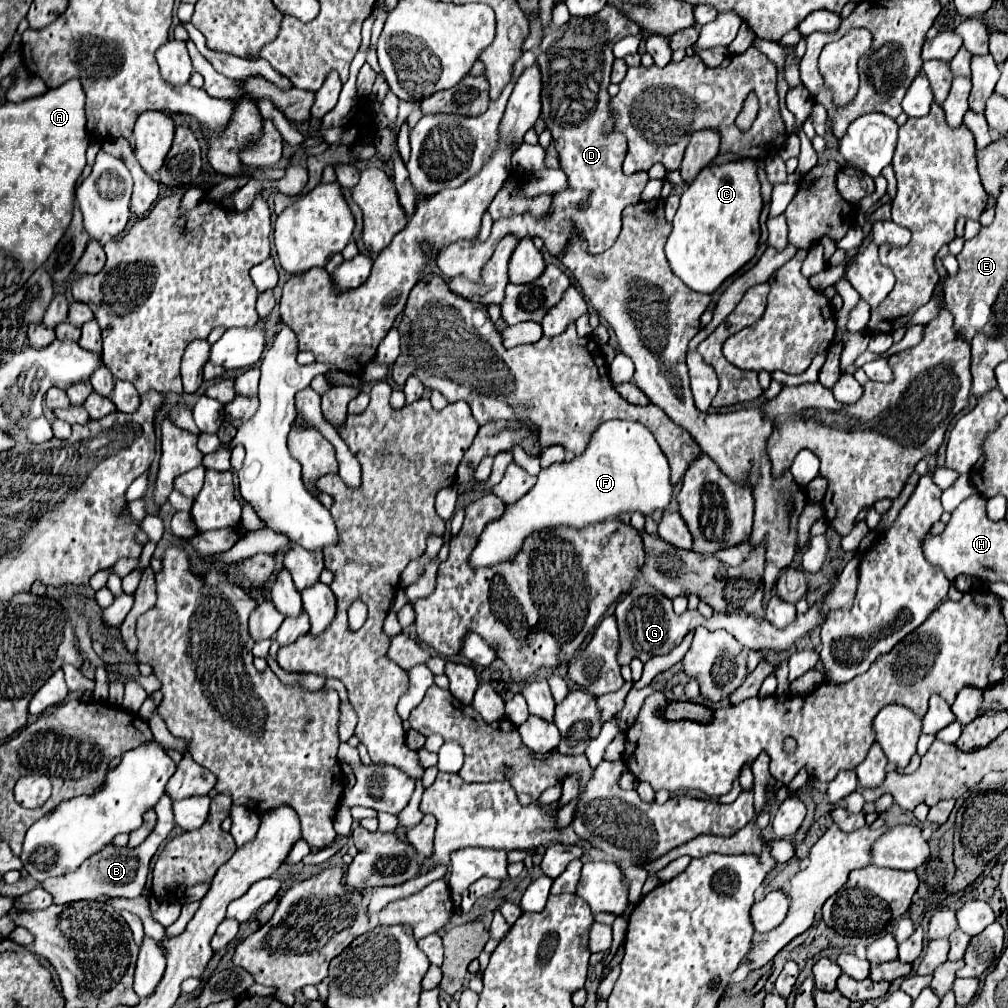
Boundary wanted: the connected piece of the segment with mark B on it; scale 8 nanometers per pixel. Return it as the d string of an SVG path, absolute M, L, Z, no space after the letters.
M167 794L159 800L155 812L157 812L157 826L141 846L115 848L113 844L109 844L109 848L103 848L97 856L91 856L89 860L85 860L85 864L81 864L81 868L77 872L71 872L69 876L57 876L53 880L45 880L41 886L53 894L55 904L67 904L67 902L75 902L75 900L101 900L103 896L109 896L109 898L113 898L113 896L123 896L123 898L141 896L141 892L145 888L143 880L147 882L149 862L151 862L153 854L157 852L157 848L161 846L161 842L165 842L169 832L175 828L173 800Z

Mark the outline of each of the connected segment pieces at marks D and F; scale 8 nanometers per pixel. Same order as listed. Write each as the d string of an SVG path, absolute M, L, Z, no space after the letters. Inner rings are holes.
M605 6L601 12L589 16L589 18L579 18L573 16L567 24L563 24L561 28L549 28L545 32L545 38L539 46L539 54L537 54L537 62L541 66L541 74L543 74L543 92L541 92L541 102L543 102L543 110L541 116L547 124L547 128L553 134L555 140L555 148L559 152L561 158L561 168L565 170L567 178L569 178L569 192L561 192L553 196L553 204L549 214L545 216L545 220L533 220L529 214L525 216L513 216L509 220L497 220L493 224L491 236L487 238L487 242L473 242L469 244L469 240L459 240L457 244L451 244L449 248L443 248L439 258L437 258L437 266L441 272L447 274L455 274L455 276L463 276L471 282L479 282L481 278L481 270L483 266L489 262L489 258L495 252L495 246L499 244L499 240L509 234L509 232L517 232L517 236L541 236L545 240L545 248L559 256L565 250L565 242L571 236L571 226L577 226L579 232L587 238L589 242L589 252L599 254L605 252L619 236L621 232L621 212L625 206L629 204L637 204L641 202L641 192L645 188L649 180L646 171L640 171L633 176L625 176L621 170L623 158L625 158L625 136L621 136L619 132L613 132L613 120L609 120L609 84L611 84L611 66L613 66L613 46L631 34L631 28L635 28L621 12L617 12L613 6Z
M631 420L603 422L591 434L583 454L541 468L535 486L517 502L507 504L501 518L485 526L471 550L469 566L483 568L511 562L521 552L525 540L545 528L571 526L583 530L585 526L619 518L619 514L625 512L643 512L651 516L657 510L665 512L671 498L671 468L649 428Z

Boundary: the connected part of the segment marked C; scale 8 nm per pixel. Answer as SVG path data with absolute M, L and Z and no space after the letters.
M753 158L725 164L711 164L681 194L679 210L673 218L673 232L665 244L671 270L695 292L713 294L731 274L745 266L757 252L761 182L759 166Z

